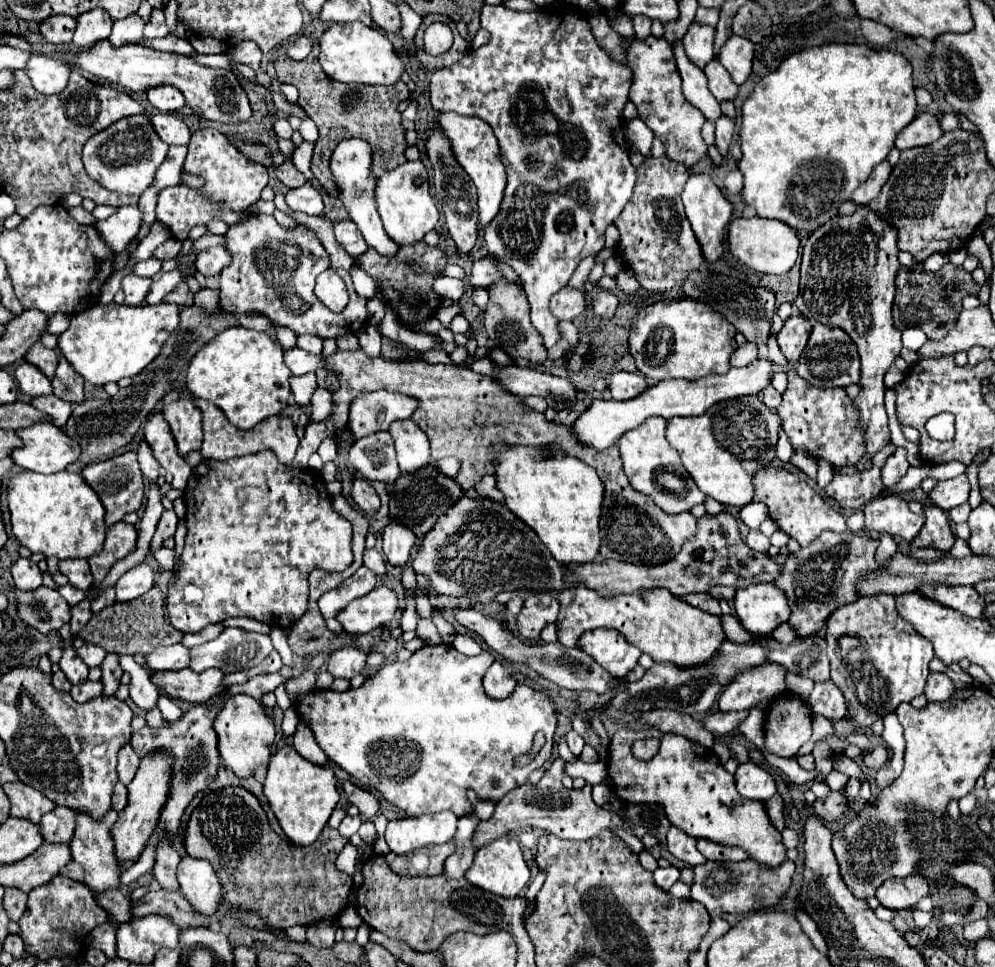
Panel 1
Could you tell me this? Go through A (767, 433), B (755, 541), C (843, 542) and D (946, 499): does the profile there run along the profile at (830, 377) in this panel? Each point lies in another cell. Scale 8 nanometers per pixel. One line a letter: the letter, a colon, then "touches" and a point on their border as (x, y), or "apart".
A: apart
B: apart
C: apart
D: apart

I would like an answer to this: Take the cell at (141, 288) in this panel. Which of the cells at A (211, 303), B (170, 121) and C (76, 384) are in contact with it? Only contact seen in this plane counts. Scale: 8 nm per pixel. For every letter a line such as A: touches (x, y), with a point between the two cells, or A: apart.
A: apart
B: apart
C: apart

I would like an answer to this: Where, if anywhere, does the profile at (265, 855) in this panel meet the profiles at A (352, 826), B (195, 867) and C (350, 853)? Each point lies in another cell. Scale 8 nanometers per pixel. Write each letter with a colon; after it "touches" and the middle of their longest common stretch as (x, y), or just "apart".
A: touches (342, 835)
B: touches (213, 868)
C: touches (337, 867)

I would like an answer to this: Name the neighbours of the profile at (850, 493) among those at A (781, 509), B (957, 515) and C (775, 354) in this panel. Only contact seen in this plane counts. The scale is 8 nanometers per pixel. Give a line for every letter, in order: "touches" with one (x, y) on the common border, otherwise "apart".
A: touches (832, 502)
B: apart
C: apart

